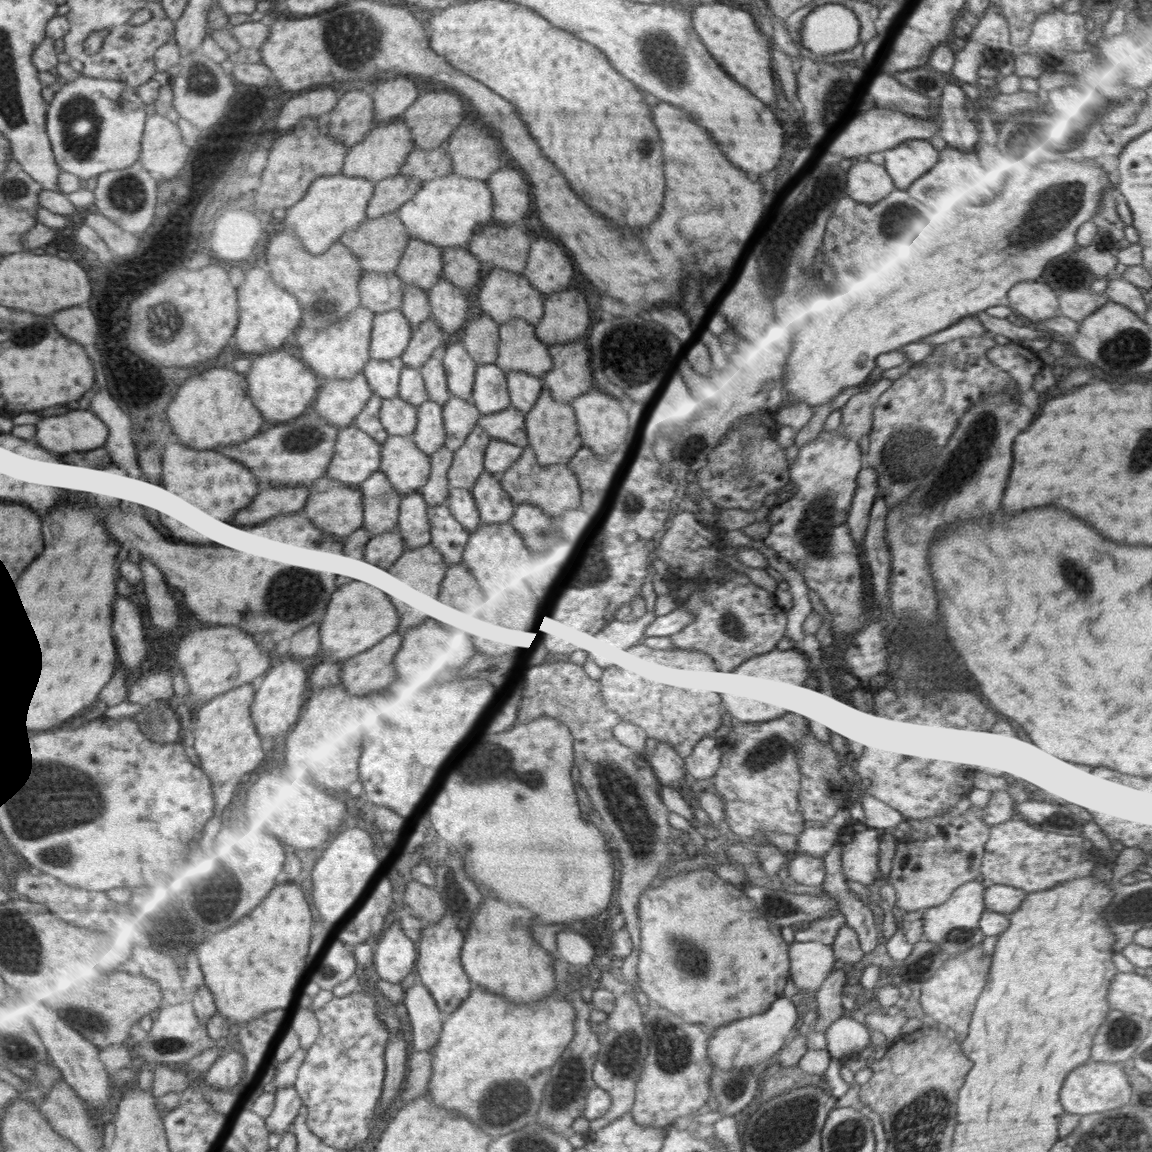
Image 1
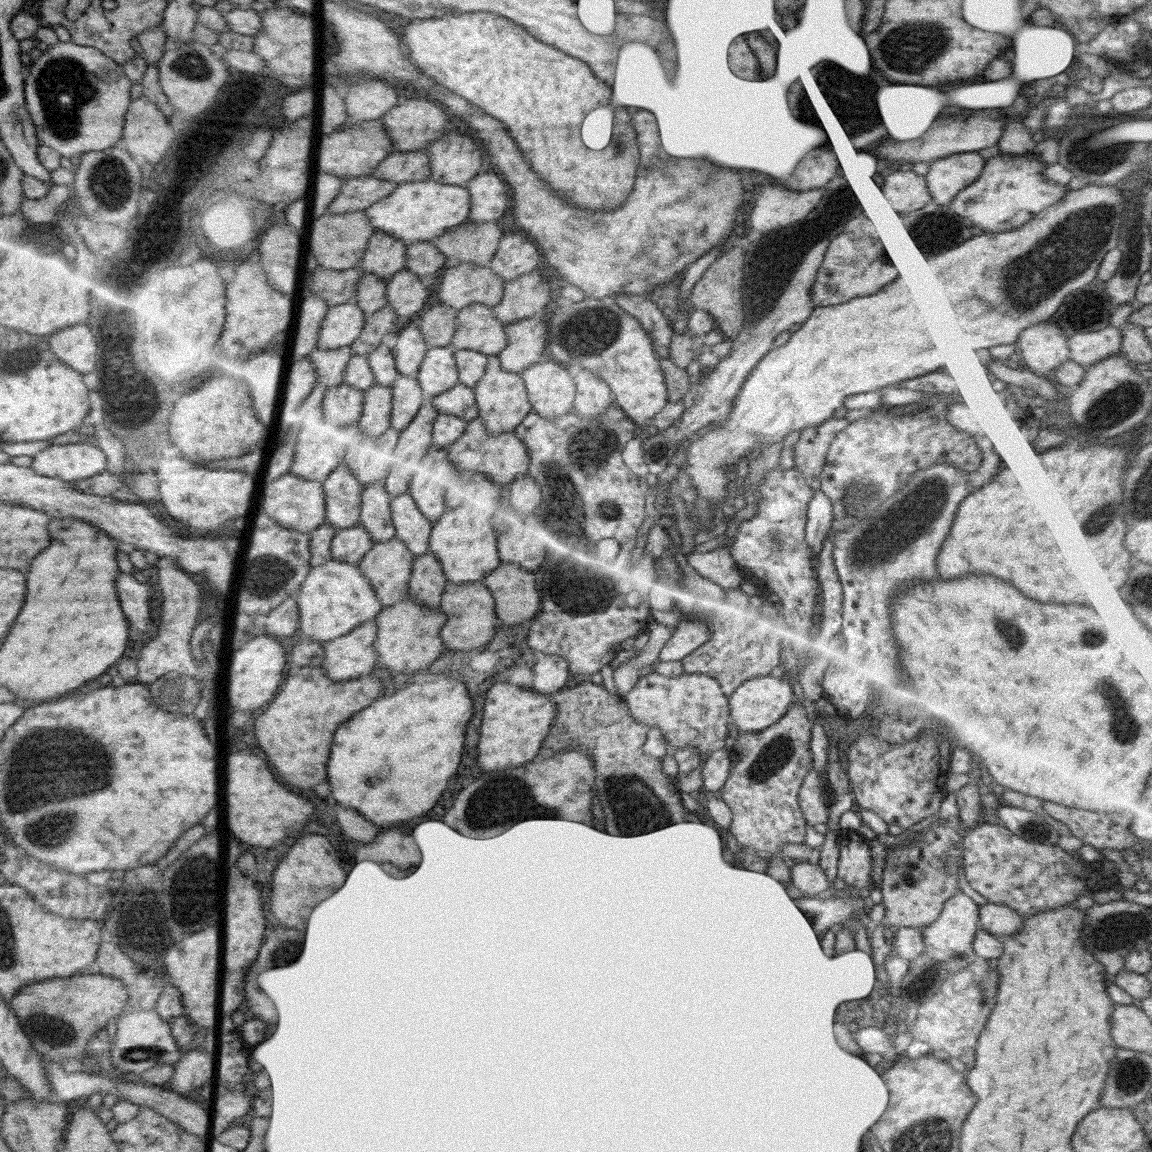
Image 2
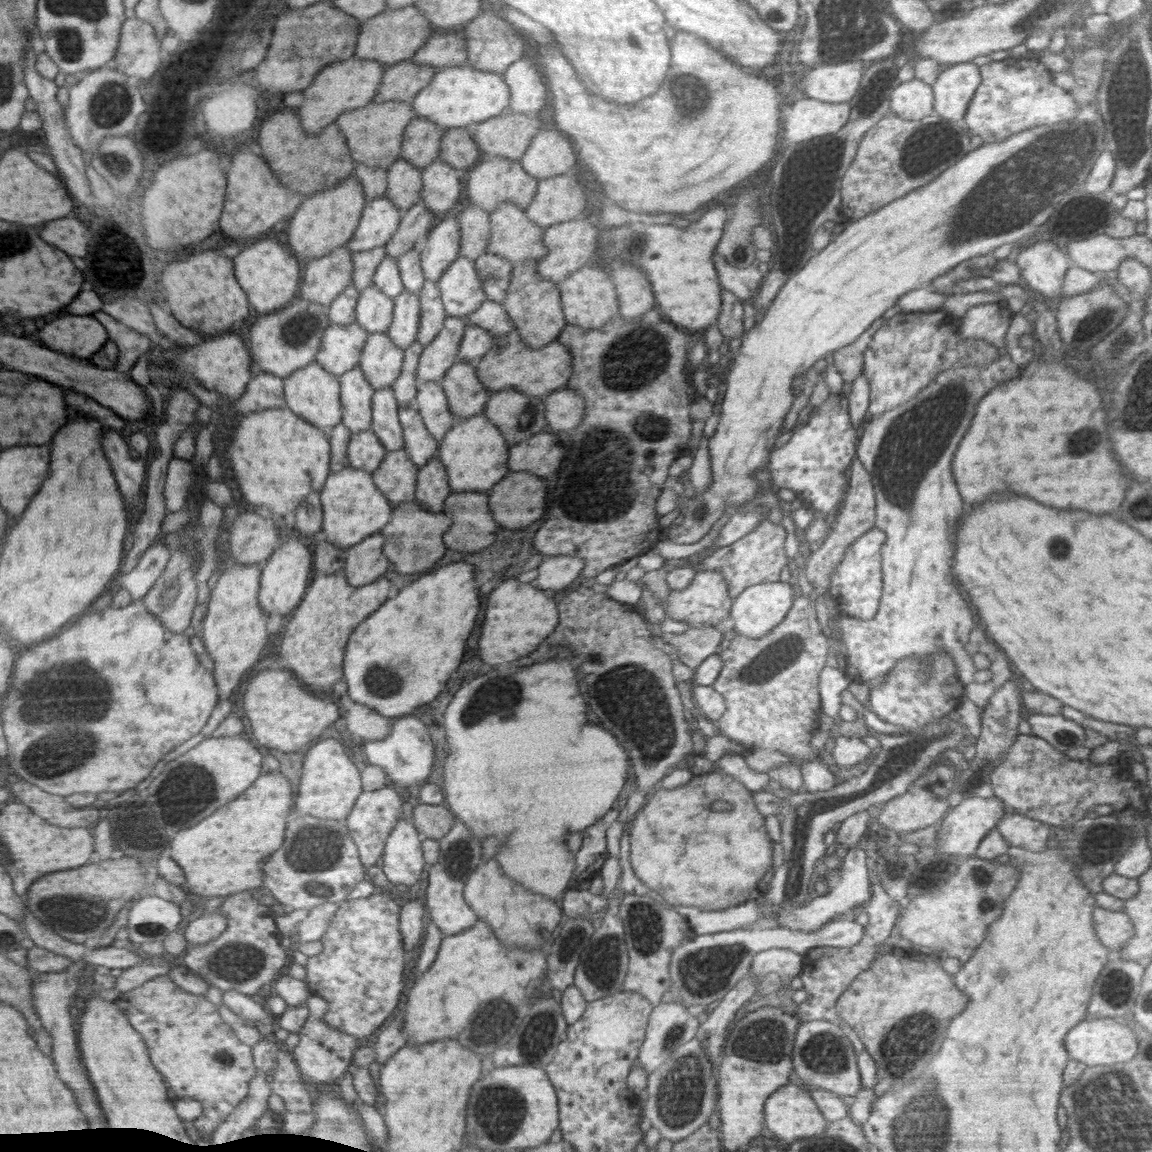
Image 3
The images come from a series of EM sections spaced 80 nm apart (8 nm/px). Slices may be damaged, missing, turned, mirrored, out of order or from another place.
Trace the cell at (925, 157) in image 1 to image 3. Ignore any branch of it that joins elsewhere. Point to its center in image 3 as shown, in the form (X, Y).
(954, 89)

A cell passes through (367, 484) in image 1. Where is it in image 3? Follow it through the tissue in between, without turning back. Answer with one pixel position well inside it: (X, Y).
(357, 393)

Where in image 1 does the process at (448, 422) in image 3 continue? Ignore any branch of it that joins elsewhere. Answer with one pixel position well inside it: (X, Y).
(461, 502)

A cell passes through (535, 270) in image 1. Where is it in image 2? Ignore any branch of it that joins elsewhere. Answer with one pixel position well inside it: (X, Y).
(518, 257)

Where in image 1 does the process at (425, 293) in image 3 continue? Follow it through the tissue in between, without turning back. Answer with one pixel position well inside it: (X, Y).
(460, 416)

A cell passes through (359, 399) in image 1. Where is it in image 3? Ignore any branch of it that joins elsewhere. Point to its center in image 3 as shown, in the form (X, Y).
(325, 279)

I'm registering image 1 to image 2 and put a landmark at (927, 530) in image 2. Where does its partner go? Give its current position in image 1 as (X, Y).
(982, 474)

